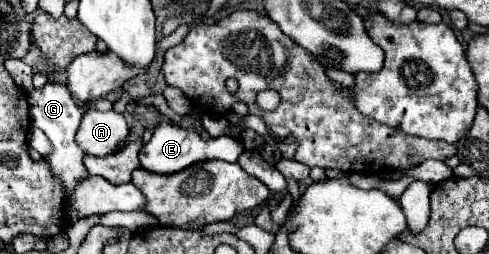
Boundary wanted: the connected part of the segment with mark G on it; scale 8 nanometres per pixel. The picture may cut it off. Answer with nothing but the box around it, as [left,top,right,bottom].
[28,82,88,198]

